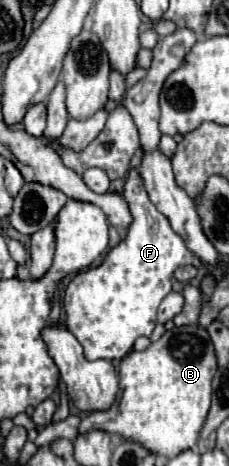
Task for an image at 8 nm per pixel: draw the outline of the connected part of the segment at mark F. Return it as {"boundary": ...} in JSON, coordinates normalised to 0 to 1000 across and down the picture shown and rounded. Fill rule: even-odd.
{"boundary":[[[568,361],[533,421],[576,459],[576,481],[541,511],[463,545],[437,571],[341,584],[288,614],[279,665],[288,704],[367,747],[376,773],[524,773],[603,721],[655,721],[681,700],[681,665],[751,622],[760,579],[786,571],[873,571],[873,554],[812,532],[734,468],[655,433],[603,361]]]}

